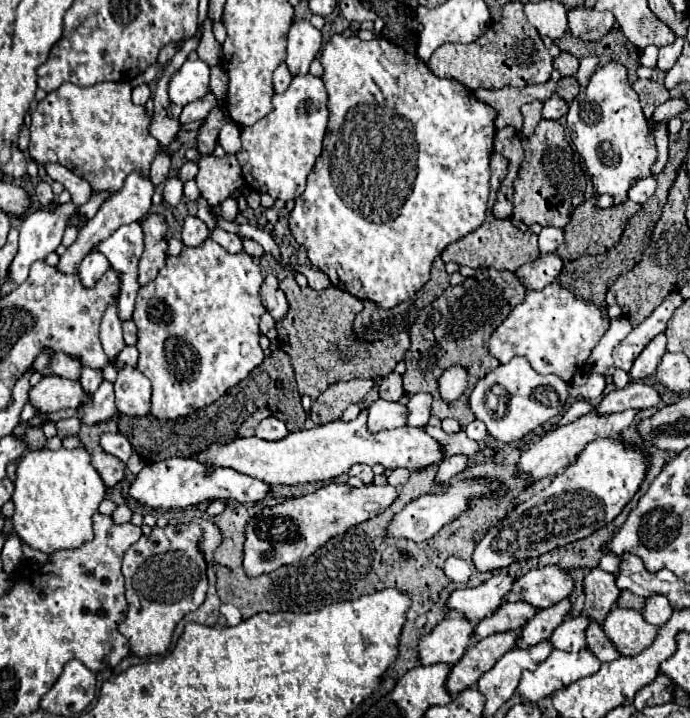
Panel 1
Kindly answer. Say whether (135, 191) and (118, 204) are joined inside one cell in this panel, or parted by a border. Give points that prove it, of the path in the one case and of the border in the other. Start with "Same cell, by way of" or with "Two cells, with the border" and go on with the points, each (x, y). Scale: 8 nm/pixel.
Same cell, by way of (120, 202)

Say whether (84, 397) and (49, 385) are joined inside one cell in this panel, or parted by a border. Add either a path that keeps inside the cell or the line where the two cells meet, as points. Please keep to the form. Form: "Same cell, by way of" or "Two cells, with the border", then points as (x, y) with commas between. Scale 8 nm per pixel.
Same cell, by way of (67, 392)

